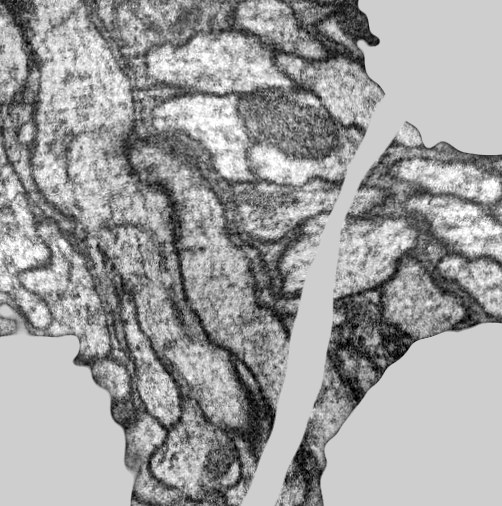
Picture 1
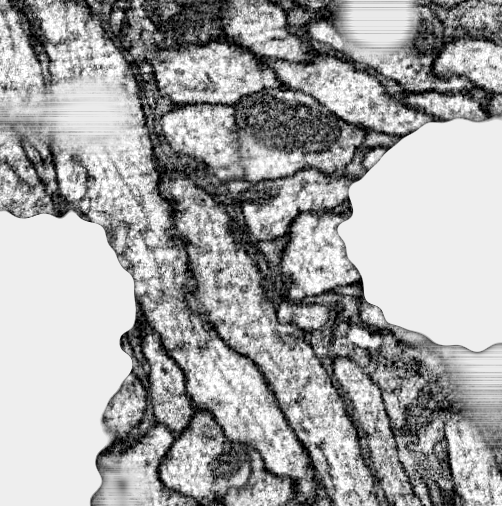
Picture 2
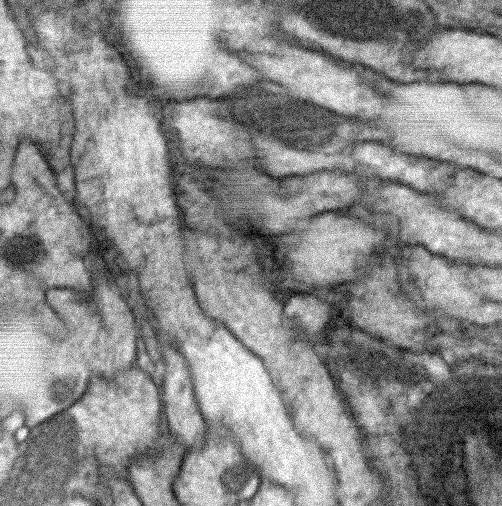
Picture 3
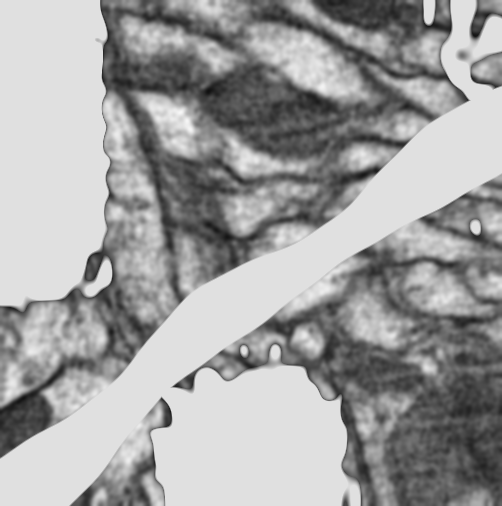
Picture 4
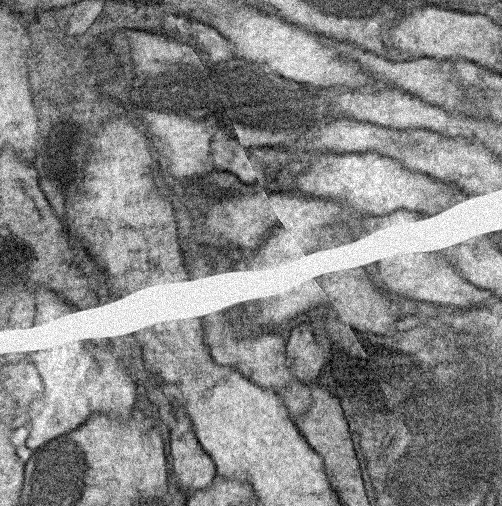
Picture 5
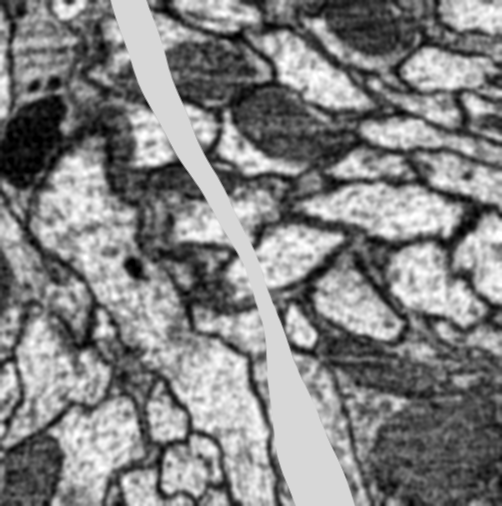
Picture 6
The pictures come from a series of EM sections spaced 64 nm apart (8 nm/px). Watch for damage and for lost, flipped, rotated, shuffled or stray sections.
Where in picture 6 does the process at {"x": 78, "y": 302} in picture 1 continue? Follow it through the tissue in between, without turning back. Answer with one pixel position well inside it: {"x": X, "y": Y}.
{"x": 56, "y": 378}

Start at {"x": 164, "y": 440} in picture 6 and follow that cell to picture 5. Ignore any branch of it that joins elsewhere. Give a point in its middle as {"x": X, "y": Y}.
{"x": 194, "y": 470}

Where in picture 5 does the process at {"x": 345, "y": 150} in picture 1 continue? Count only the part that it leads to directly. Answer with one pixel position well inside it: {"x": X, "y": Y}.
{"x": 241, "y": 105}

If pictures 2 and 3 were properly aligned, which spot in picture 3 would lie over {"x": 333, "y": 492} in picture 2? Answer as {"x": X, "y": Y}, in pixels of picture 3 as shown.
{"x": 341, "y": 497}

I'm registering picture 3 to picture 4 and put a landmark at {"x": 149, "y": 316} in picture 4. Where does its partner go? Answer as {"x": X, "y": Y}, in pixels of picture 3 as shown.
{"x": 171, "y": 327}

